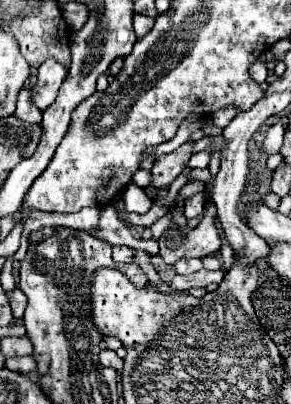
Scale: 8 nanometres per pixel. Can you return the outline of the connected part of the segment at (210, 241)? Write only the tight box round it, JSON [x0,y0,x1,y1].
[160,203,220,265]

